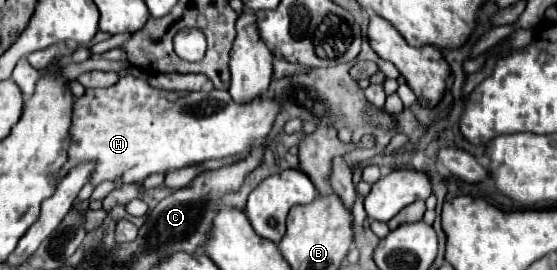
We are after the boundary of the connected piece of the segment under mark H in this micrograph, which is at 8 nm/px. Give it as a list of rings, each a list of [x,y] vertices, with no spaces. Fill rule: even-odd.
[[[126,73],[116,85],[106,89],[86,89],[84,97],[74,101],[72,115],[72,143],[70,143],[70,161],[62,169],[62,177],[68,173],[74,163],[96,161],[96,171],[90,177],[90,183],[96,187],[98,183],[110,179],[120,183],[136,183],[144,181],[150,173],[168,173],[174,169],[182,169],[194,163],[224,159],[230,155],[246,155],[252,147],[264,145],[266,137],[274,125],[274,119],[280,111],[280,105],[264,95],[260,99],[252,99],[248,103],[236,103],[228,91],[160,91],[152,89],[144,79]]]

